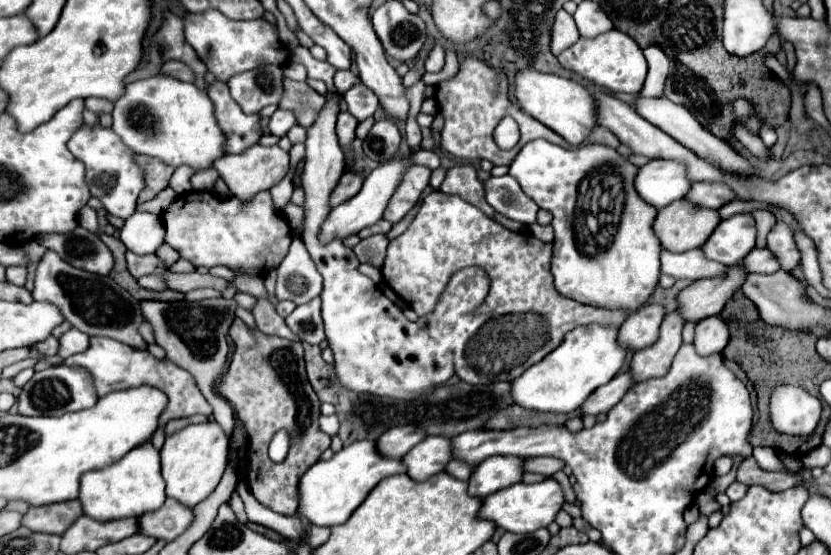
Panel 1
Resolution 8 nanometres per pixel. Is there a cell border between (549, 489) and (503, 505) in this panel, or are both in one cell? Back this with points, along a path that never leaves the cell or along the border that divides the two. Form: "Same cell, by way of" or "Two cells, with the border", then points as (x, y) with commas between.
Same cell, by way of (528, 507)

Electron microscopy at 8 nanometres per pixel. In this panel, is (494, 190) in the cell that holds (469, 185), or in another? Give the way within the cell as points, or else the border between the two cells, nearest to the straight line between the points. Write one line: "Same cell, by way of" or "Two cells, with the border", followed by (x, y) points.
Two cells, with the border (482, 182), (485, 201), (498, 214), (522, 223), (524, 228)

